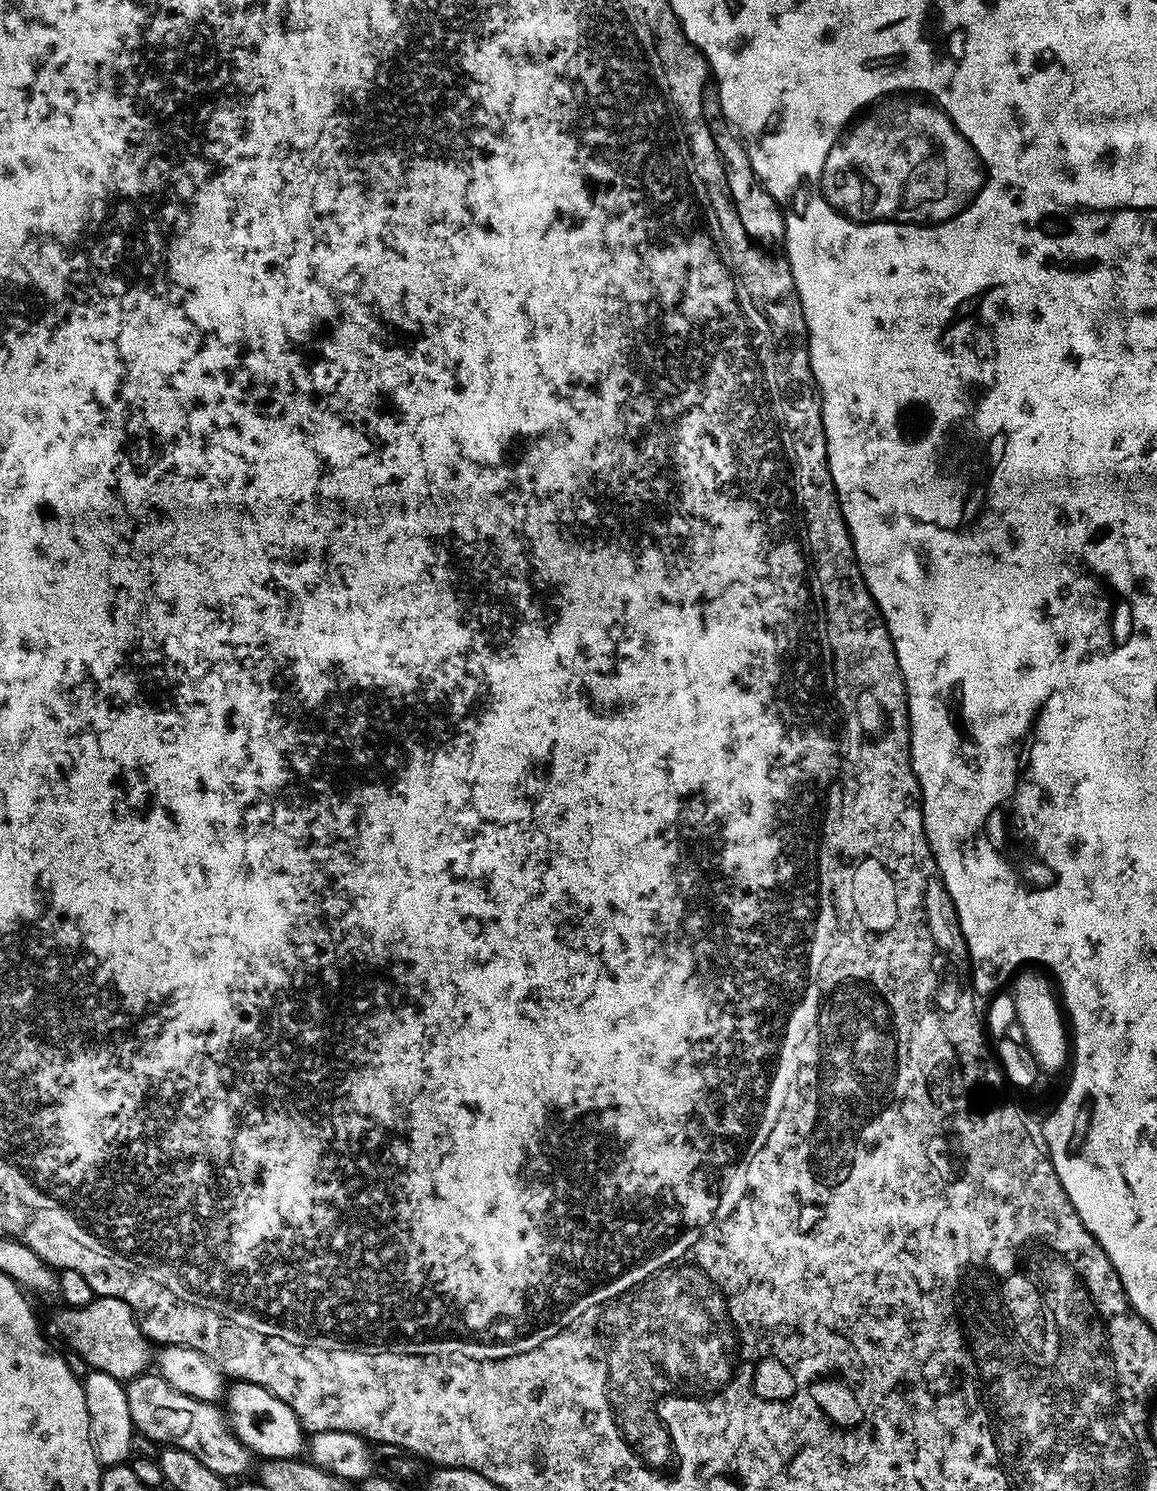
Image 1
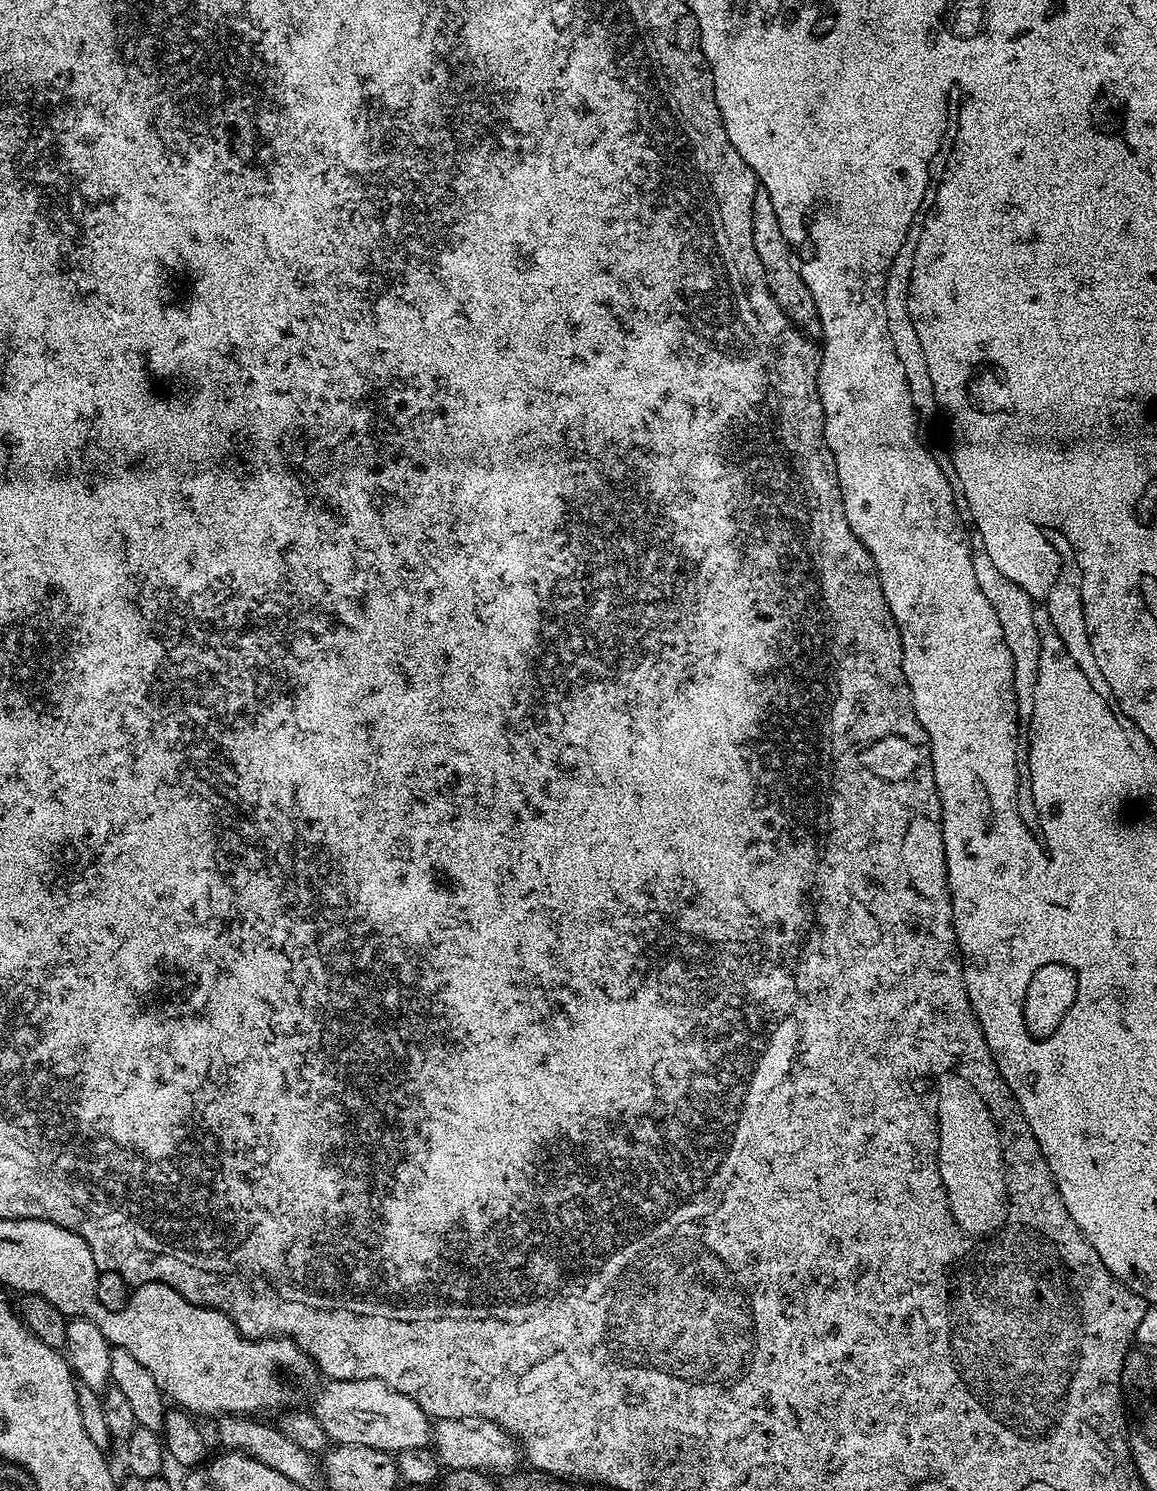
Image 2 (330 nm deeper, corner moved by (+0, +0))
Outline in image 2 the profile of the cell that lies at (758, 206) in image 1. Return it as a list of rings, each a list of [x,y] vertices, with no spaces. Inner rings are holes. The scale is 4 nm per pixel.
[[[762,190],[754,194],[754,210],[752,211],[752,233],[754,234],[754,250],[758,254],[758,262],[762,262],[762,270],[766,274],[766,286],[778,302],[778,306],[790,318],[790,322],[799,332],[809,338],[823,337],[822,318],[818,318],[818,306],[810,295],[810,286],[802,282],[802,274],[798,261],[782,234],[782,226],[778,226],[778,214],[774,214],[774,206],[770,198]]]

